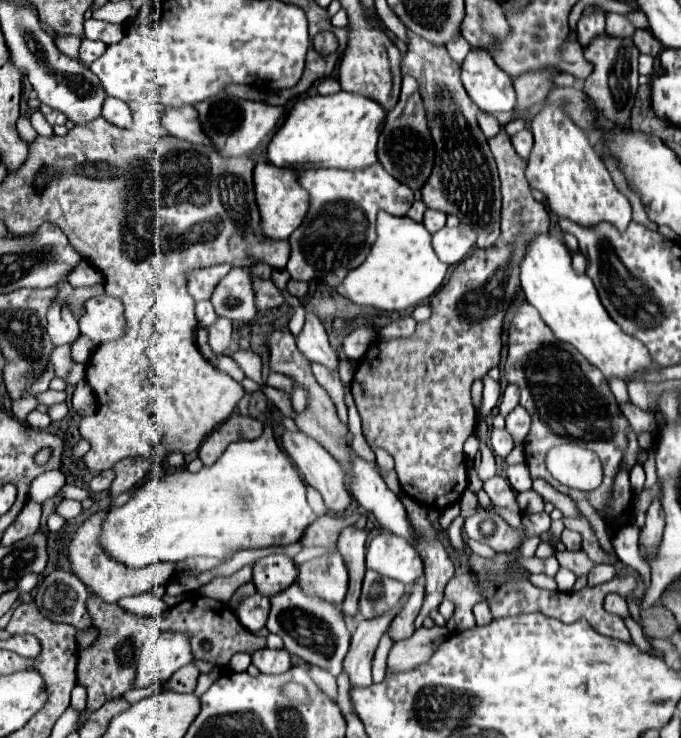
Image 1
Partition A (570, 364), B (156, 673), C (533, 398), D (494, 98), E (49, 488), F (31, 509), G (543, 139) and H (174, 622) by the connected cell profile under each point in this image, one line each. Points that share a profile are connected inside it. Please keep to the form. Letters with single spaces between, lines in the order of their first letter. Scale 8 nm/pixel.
A C
B
D
E
F
G
H

